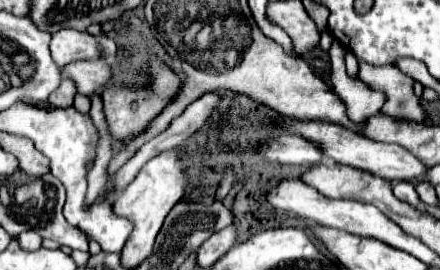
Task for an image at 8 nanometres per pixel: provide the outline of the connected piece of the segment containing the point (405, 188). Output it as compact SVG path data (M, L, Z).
M396 181L396 183L392 185L392 191L394 191L394 195L396 195L400 201L406 201L408 205L414 205L414 207L420 205L418 193L416 193L416 189L414 189L412 183L408 183L408 181Z

